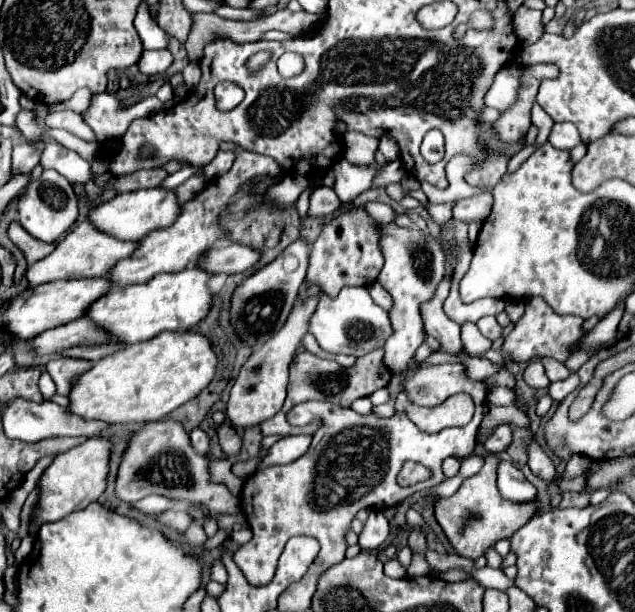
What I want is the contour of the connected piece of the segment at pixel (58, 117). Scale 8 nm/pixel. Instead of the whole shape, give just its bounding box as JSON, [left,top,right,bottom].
[45,110,95,142]

